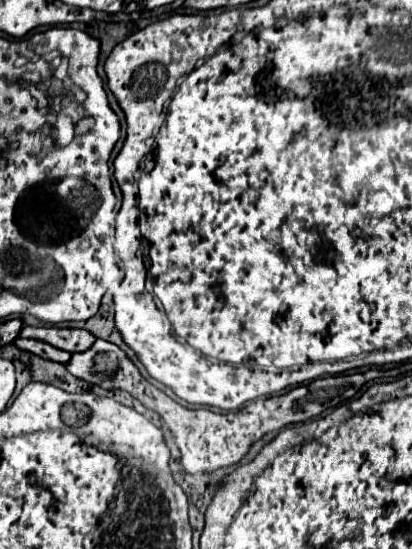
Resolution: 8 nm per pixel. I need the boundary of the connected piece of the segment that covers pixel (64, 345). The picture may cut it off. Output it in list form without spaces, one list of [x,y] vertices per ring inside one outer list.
[[[23,327],[19,337],[39,339],[57,349],[69,353],[81,353],[95,343],[95,337],[85,329],[67,329],[67,327]]]

